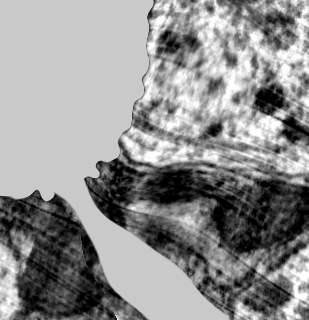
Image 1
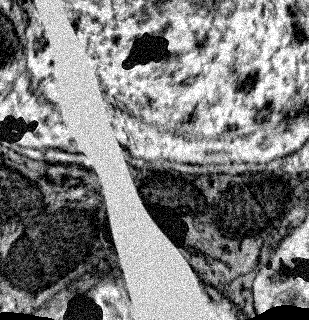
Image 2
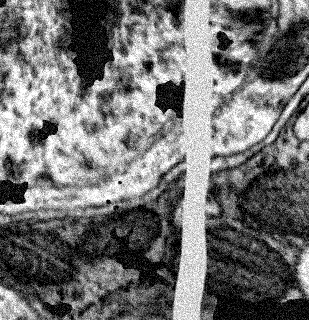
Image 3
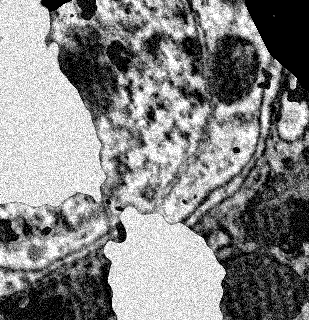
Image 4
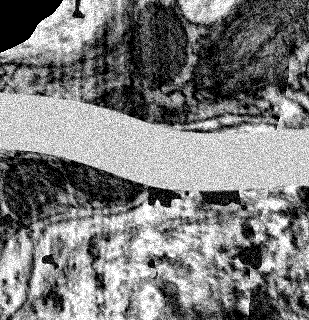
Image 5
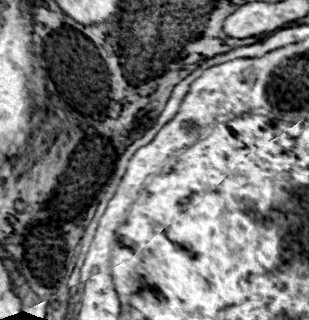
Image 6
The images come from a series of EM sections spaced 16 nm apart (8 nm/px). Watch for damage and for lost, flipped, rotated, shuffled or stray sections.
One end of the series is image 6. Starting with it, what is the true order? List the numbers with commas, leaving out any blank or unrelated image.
6, 5, 4, 3, 2, 1

